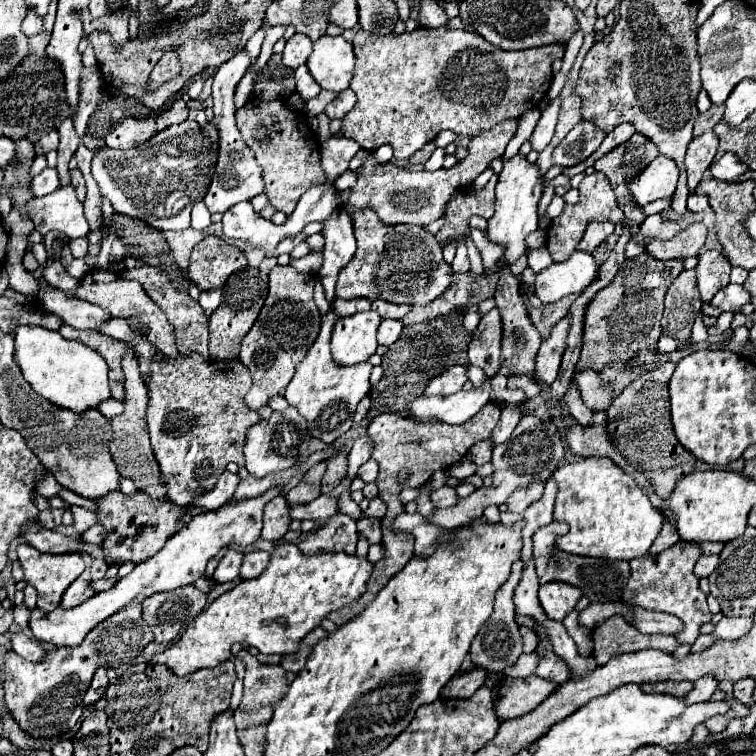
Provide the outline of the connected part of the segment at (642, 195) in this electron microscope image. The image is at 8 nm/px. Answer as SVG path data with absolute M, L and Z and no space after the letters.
M659 155L639 177L629 181L629 191L643 207L651 201L671 197L679 179L679 167L673 159Z

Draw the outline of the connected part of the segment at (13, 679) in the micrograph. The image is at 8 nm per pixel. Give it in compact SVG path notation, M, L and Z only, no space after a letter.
M141 603L117 611L89 631L79 647L59 647L49 651L45 661L29 663L15 651L5 653L5 707L19 727L35 739L53 739L71 731L83 715L85 691L99 667L119 667L133 659L153 641L153 631L145 625Z

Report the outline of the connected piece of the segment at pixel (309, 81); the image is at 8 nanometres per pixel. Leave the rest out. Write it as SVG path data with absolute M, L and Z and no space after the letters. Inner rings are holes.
M301 65L297 71L295 71L295 81L297 81L297 93L301 95L303 101L309 101L313 97L319 95L321 87L315 83L315 79L309 75L307 67Z

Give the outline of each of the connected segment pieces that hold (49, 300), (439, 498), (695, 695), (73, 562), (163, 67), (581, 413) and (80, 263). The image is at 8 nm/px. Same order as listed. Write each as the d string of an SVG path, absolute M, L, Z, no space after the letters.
M41 289L39 301L49 313L59 315L73 329L99 329L111 319L111 313L107 309L91 305L89 301L67 297L59 289Z
M445 485L445 487L441 487L441 489L437 489L437 491L431 493L431 501L437 507L453 507L453 505L459 503L459 497L457 497L455 487Z
M701 677L695 681L695 687L693 691L687 693L687 703L703 703L703 701L709 701L709 697L713 695L713 691L717 689L719 681L715 677Z
M19 545L17 553L25 581L37 589L37 607L43 611L53 611L61 603L65 589L85 571L85 563L77 553L51 555L31 545Z
M169 51L163 55L163 59L155 65L155 69L151 71L149 75L149 81L147 81L147 91L155 91L157 87L161 87L165 81L177 77L179 73L179 59L177 59L177 53L175 51Z
M575 381L571 383L571 387L569 387L567 393L563 395L563 399L567 401L567 405L569 405L569 409L571 409L571 415L573 415L583 427L591 425L591 421L593 421L593 411L581 401L581 397L579 397L579 387L577 387Z
M74 259L72 263L65 268L65 270L76 279L81 280L87 271L91 271L90 267L83 259Z

